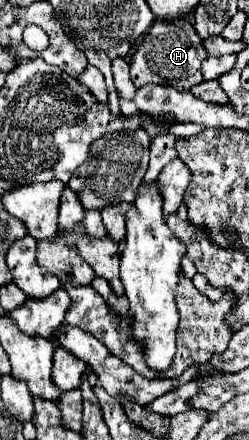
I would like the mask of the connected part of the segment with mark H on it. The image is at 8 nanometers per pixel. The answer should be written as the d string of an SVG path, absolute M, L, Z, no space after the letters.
M155 22L131 58L133 84L137 88L145 84L165 84L175 90L189 90L191 86L203 82L201 62L205 56L207 54L193 28L193 22Z

